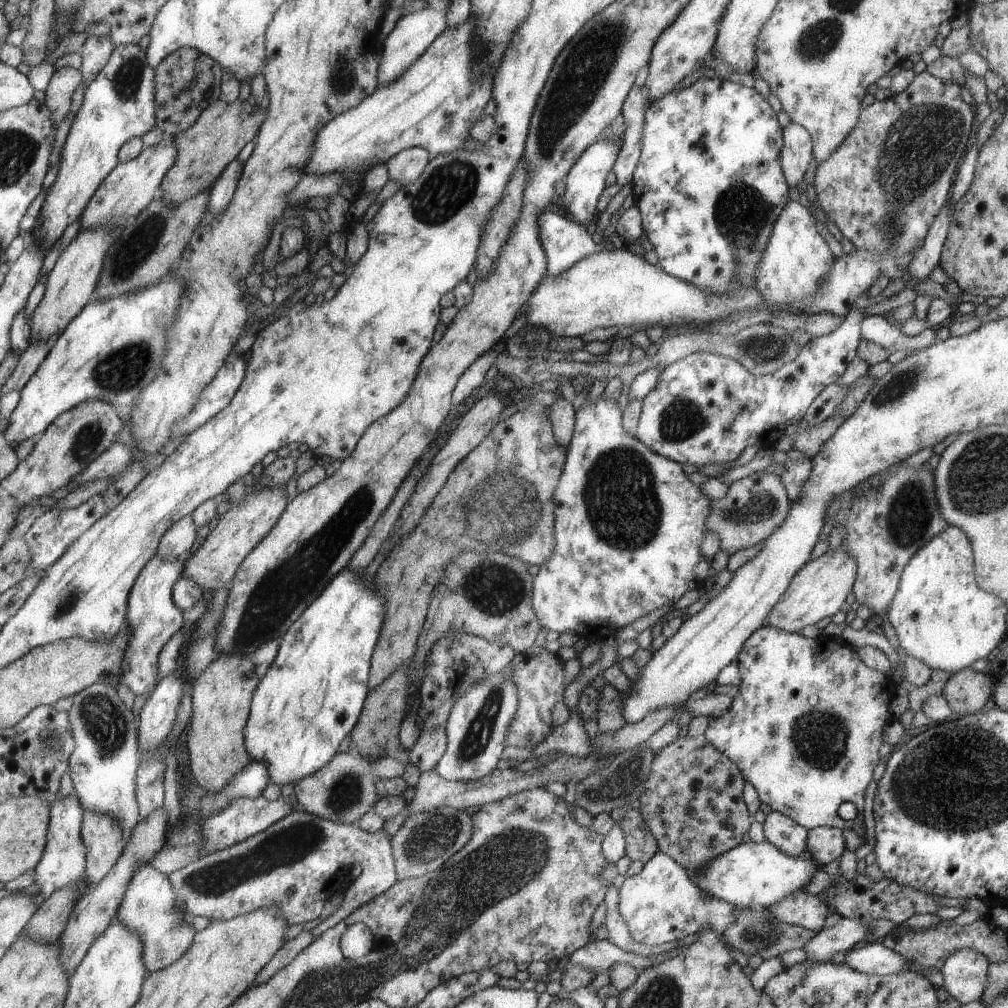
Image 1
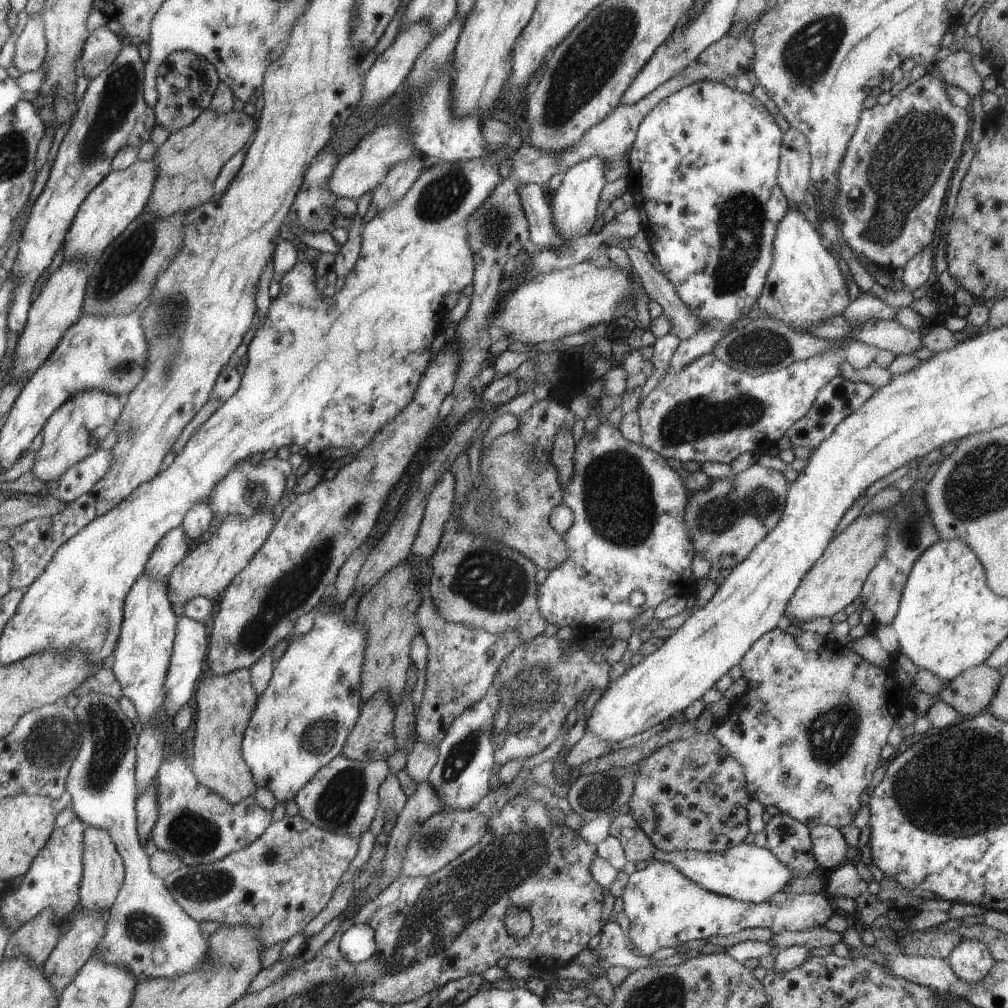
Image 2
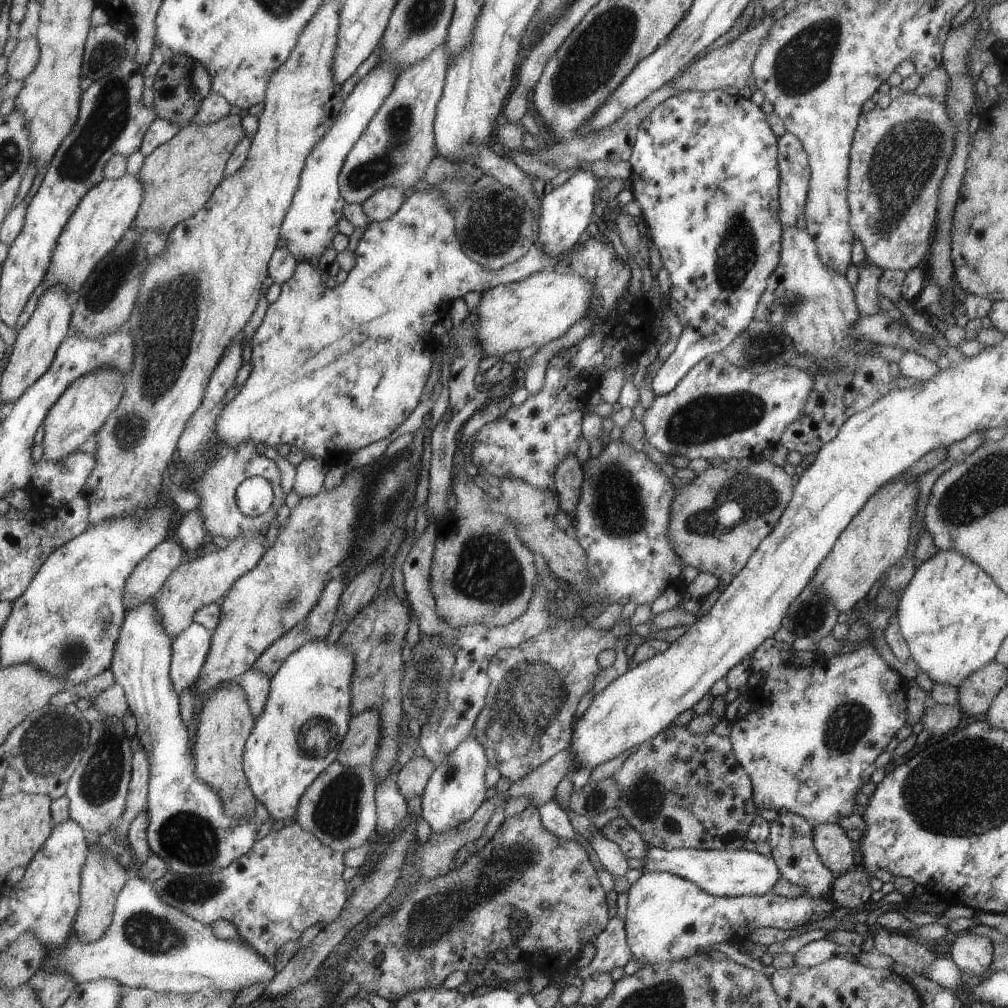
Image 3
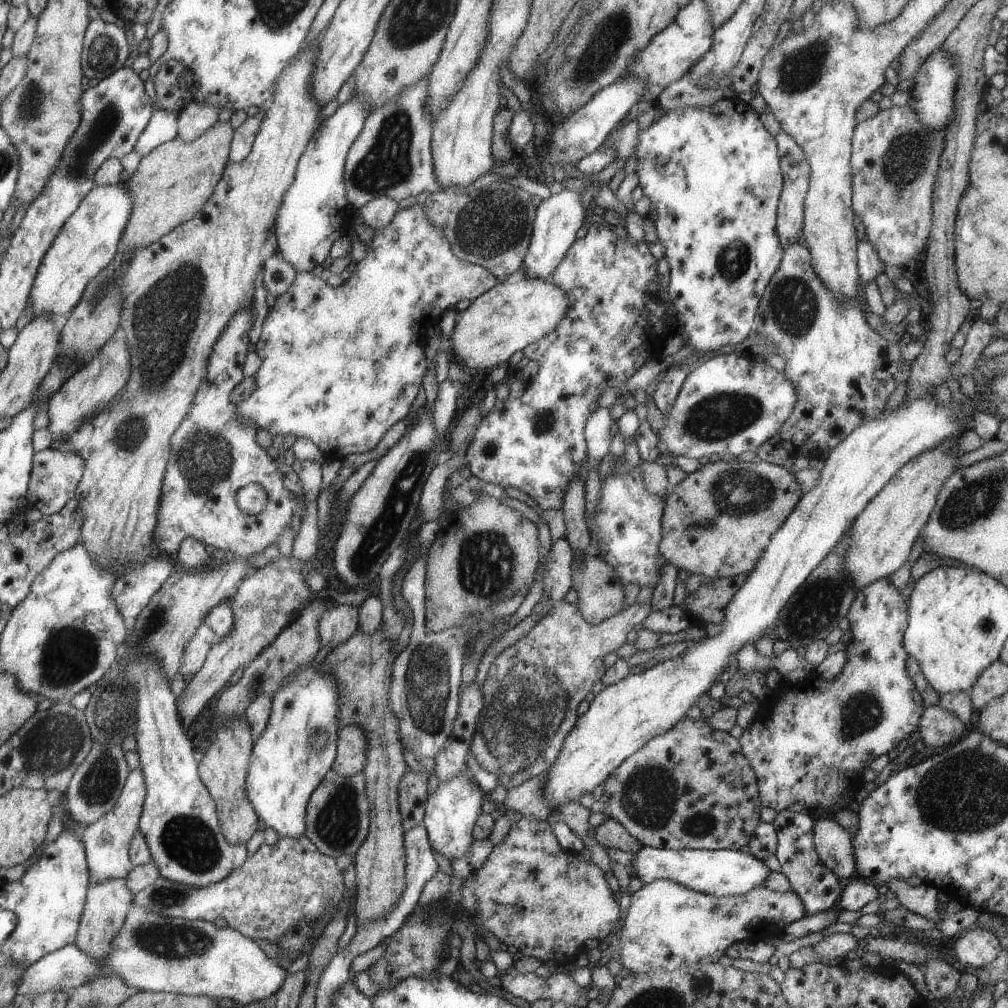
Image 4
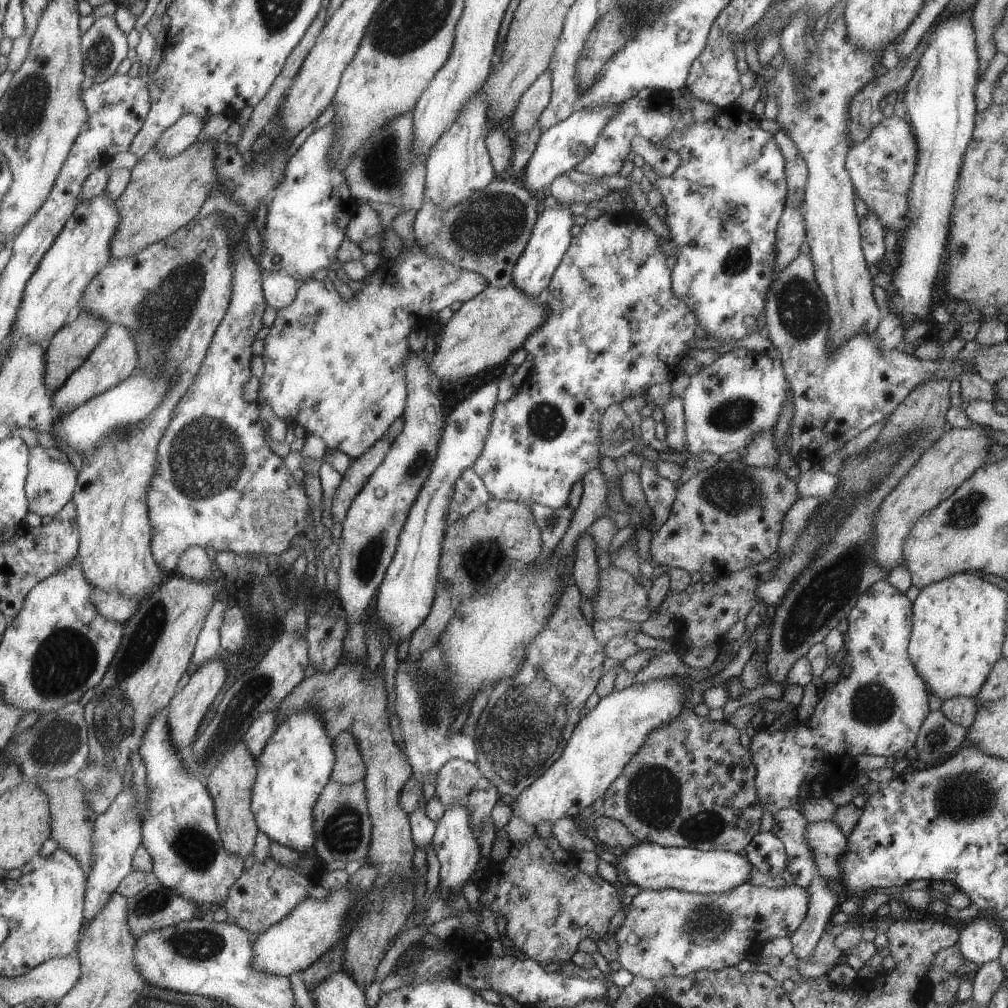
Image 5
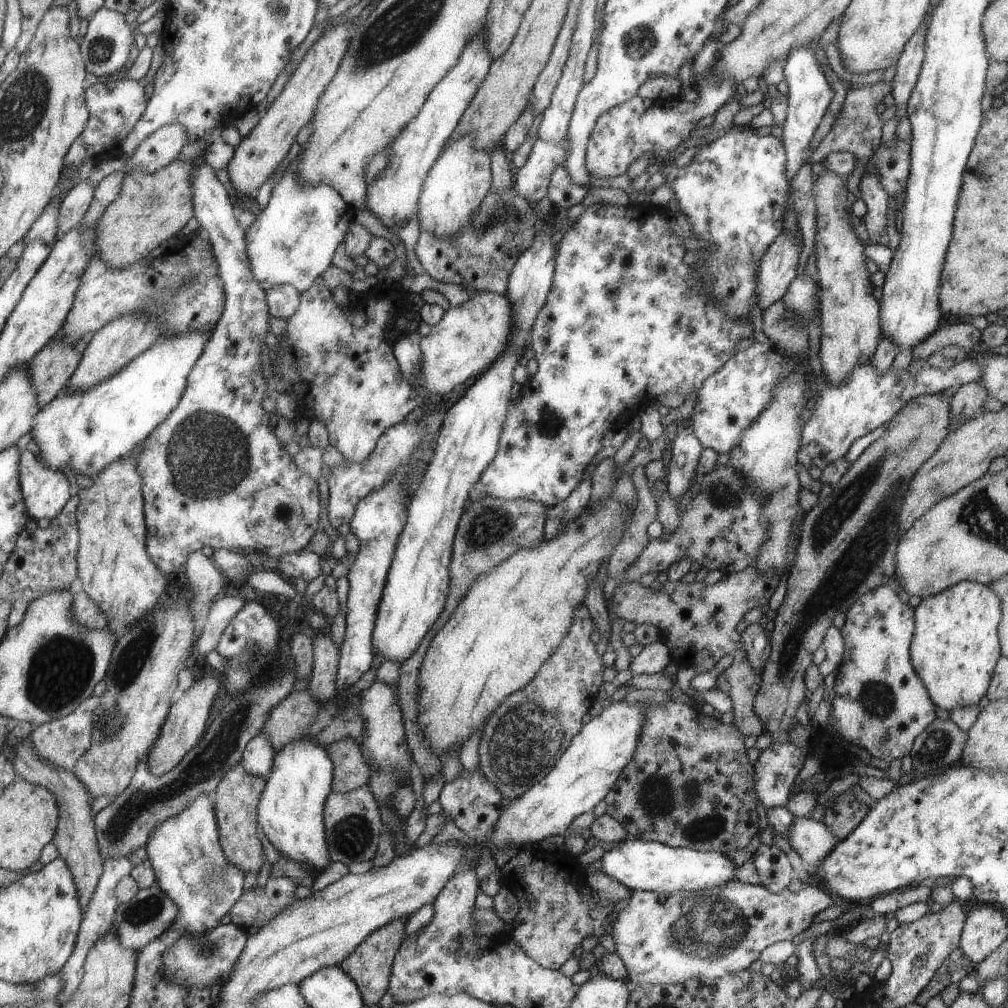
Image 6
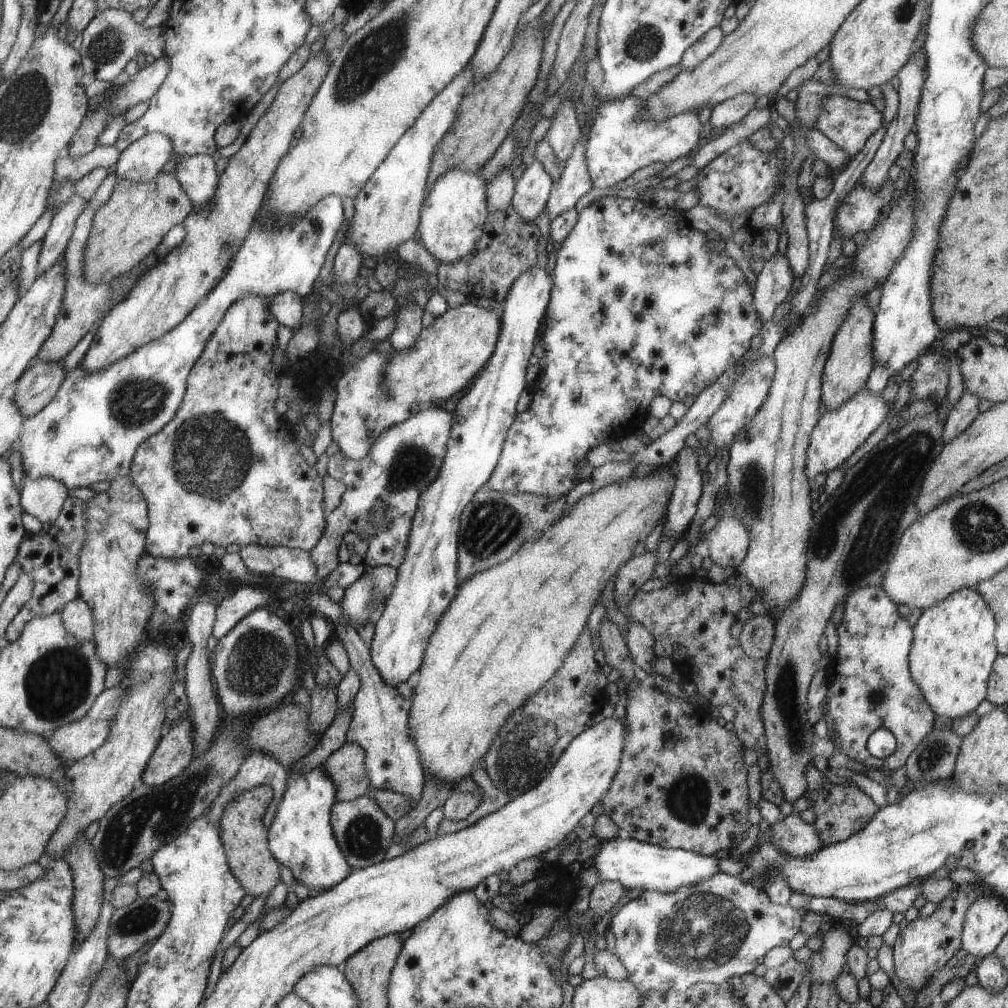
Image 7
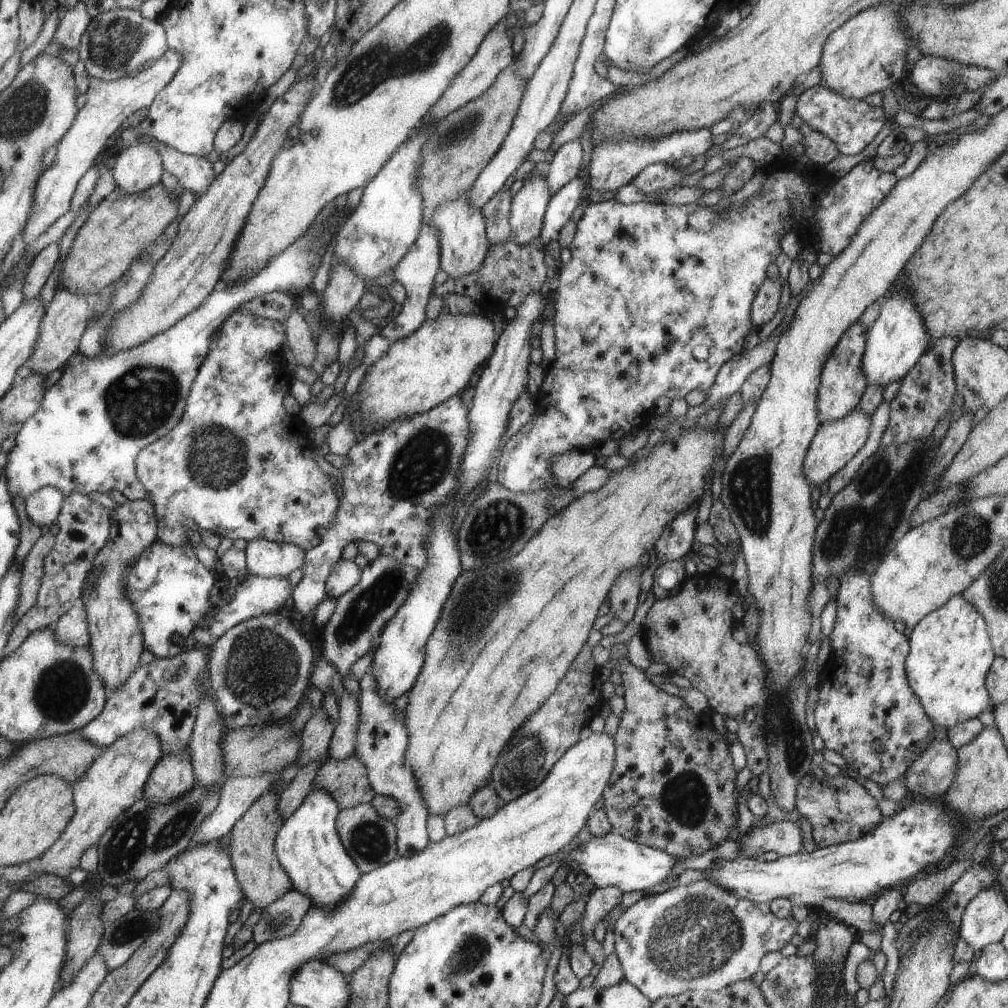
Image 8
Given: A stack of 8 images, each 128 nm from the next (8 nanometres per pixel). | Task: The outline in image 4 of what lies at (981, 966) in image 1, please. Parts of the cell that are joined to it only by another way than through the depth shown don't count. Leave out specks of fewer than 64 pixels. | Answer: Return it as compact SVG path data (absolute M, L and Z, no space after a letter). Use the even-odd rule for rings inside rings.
M978 925L964 931L954 942L957 960L966 966L988 966L1000 954L1001 942L994 930Z

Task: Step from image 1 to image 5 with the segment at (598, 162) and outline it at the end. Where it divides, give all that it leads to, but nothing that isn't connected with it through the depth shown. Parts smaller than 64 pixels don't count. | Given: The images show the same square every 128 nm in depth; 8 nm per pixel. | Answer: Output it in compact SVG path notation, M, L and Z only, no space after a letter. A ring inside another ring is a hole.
M556 204L554 208L546 208L538 218L538 222L533 226L532 236L525 246L512 274L512 284L520 288L527 295L542 297L552 284L552 274L554 274L561 264L562 257L565 256L569 246L572 244L572 214L564 210L562 205Z

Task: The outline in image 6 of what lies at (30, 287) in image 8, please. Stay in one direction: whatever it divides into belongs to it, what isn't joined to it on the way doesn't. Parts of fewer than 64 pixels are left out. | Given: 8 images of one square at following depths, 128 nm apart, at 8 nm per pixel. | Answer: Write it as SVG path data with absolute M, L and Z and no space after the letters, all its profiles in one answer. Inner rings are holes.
M89 176L71 188L59 204L57 242L80 224L82 217L90 208L95 189L90 186L88 179Z

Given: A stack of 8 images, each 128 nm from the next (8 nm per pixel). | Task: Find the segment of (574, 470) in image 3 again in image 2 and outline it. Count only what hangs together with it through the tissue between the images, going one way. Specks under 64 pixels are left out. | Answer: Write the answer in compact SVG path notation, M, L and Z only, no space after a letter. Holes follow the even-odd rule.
M562 427L561 433L557 434L557 440L554 441L553 449L551 450L550 460L556 467L556 470L558 470L558 474L560 474L562 490L565 490L566 485L574 474L573 458L575 442L572 436L571 429Z

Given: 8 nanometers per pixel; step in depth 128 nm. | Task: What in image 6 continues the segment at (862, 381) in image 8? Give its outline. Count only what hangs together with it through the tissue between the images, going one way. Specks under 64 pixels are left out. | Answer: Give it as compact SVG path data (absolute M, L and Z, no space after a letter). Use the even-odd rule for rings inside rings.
M825 168L824 174L818 177L816 183L813 184L813 199L815 200L815 204L817 206L817 213L816 213L816 222L815 226L817 229L817 233L815 235L816 240L816 249L814 250L817 258L817 268L820 276L816 278L821 283L821 298L820 298L820 314L821 314L821 337L820 337L820 351L818 353L818 358L820 358L820 364L822 367L821 376L832 380L834 383L843 383L850 374L853 373L853 370L862 363L868 363L871 358L874 356L875 350L877 349L878 344L883 337L881 333L881 326L878 326L878 302L874 300L874 296L870 294L872 292L872 284L870 284L870 278L868 278L868 272L866 272L866 268L864 268L864 244L862 242L858 242L856 240L856 236L854 236L854 232L852 232L852 226L850 226L850 222L846 220L846 208L844 208L844 204L846 204L847 200L852 199L850 192L848 190L846 184L846 177L842 175L837 175L836 173L830 171L829 169Z

